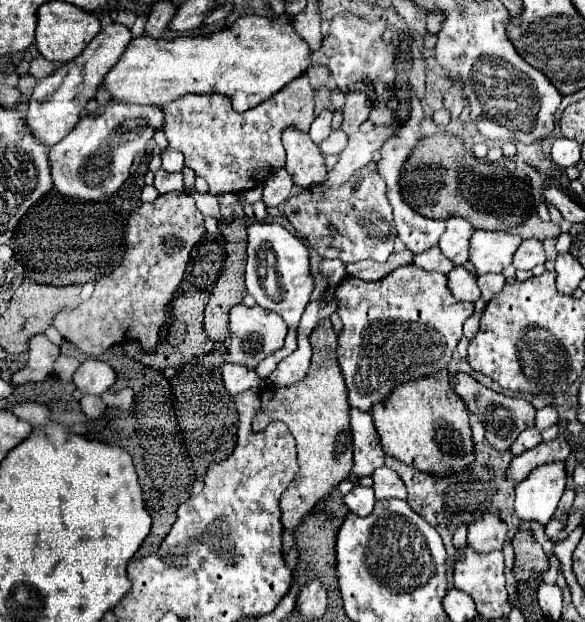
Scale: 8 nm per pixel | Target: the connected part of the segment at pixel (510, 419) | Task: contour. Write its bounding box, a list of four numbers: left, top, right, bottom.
[450,372,534,450]

